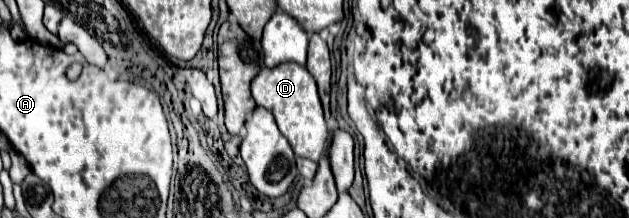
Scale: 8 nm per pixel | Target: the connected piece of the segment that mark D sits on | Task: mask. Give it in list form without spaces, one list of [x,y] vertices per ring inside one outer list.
[[[294,62],[280,64],[278,68],[262,68],[260,74],[252,80],[252,96],[258,106],[274,114],[276,124],[280,126],[280,132],[290,142],[294,154],[318,162],[318,158],[326,150],[328,128],[322,114],[318,88],[310,72],[304,66]]]

